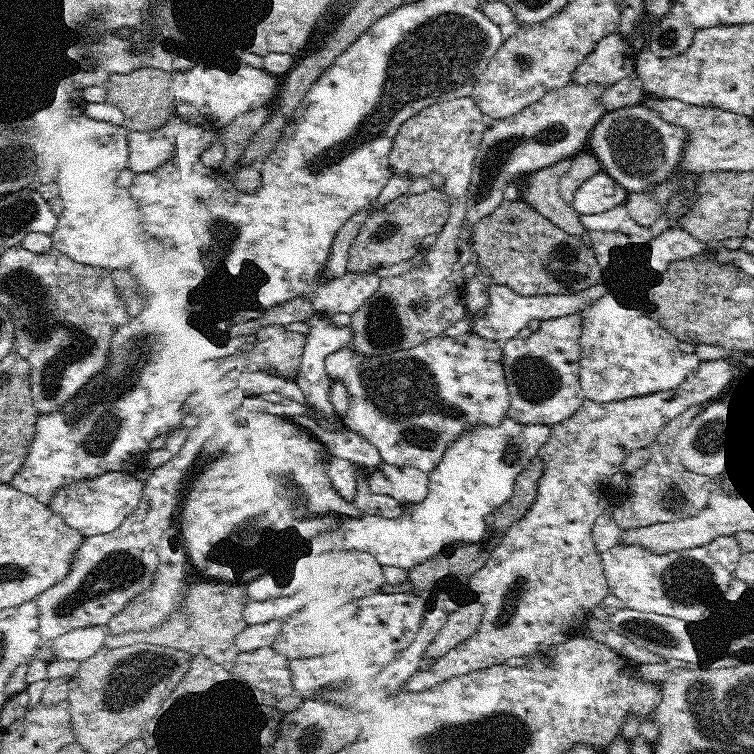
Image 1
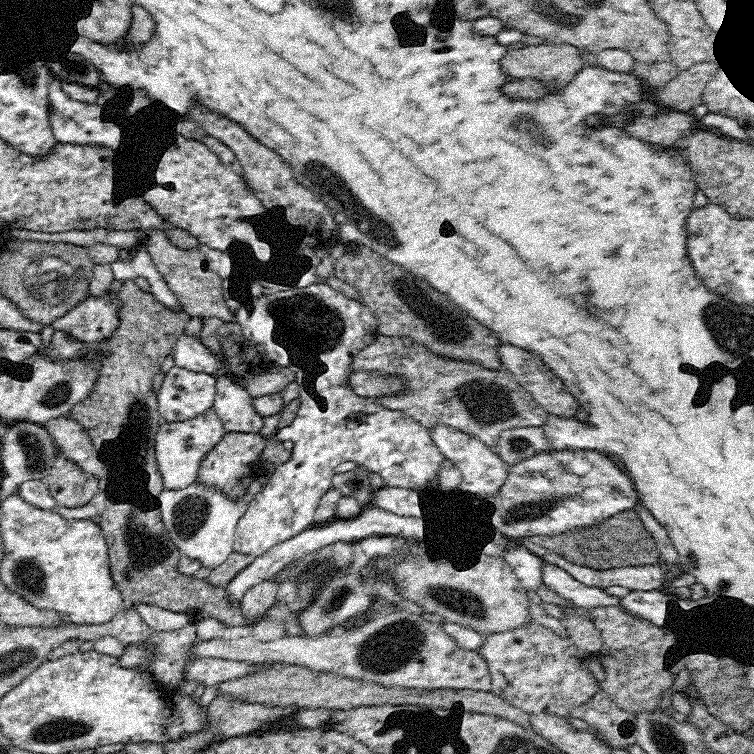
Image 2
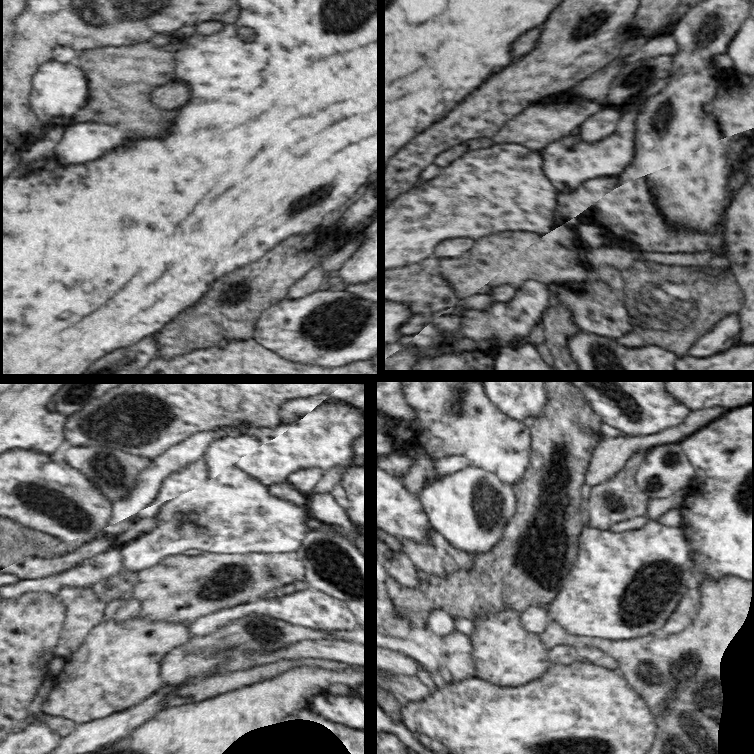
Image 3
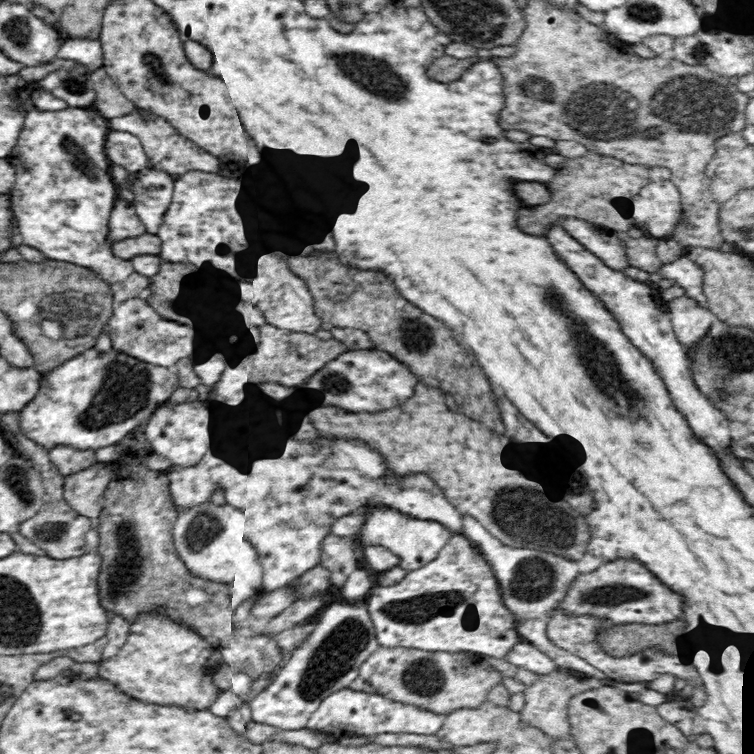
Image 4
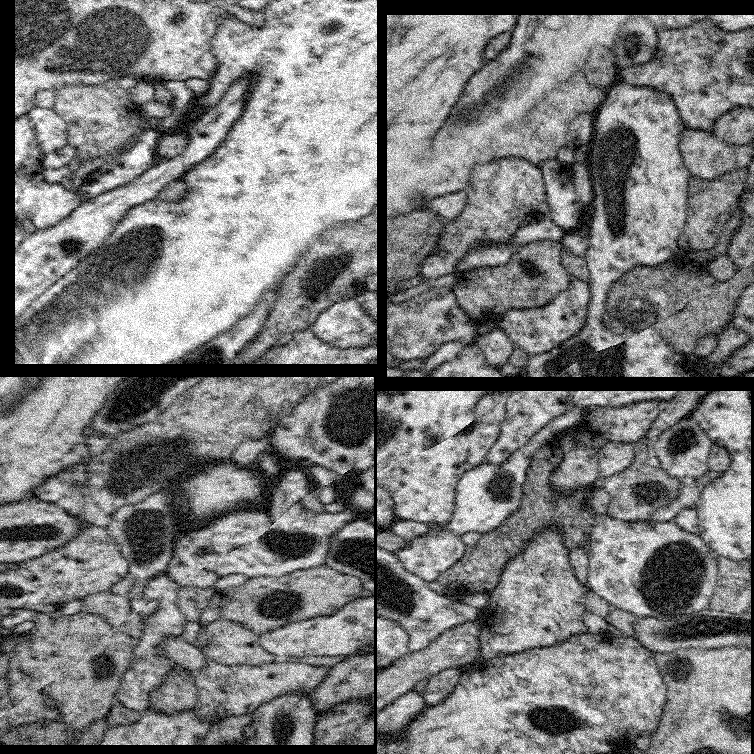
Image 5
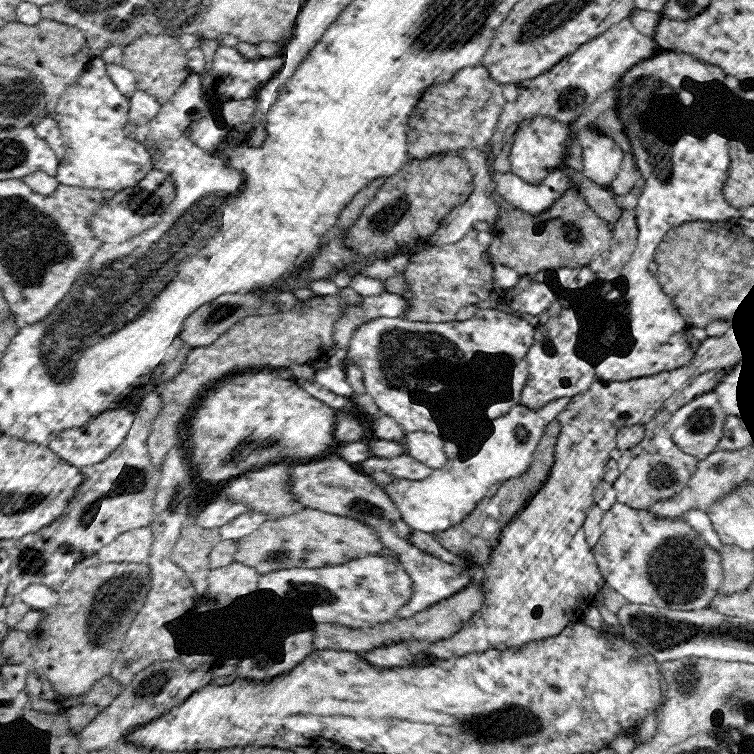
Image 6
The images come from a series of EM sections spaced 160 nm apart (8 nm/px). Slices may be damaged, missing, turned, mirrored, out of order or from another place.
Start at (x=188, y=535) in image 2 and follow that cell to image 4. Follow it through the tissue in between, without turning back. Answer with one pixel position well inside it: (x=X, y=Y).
(x=214, y=542)

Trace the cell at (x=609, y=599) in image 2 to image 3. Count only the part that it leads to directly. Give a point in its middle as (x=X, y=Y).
(x=107, y=565)

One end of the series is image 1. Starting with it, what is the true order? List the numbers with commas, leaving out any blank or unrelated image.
1, 6, 5, 4, 3, 2

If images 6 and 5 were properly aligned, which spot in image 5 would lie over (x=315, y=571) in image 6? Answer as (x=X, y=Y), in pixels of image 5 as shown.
(x=316, y=617)

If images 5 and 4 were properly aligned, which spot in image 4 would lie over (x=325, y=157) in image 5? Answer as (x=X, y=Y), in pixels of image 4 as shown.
(x=373, y=196)

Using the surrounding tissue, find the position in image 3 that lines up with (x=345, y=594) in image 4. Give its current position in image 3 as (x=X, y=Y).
(x=338, y=507)

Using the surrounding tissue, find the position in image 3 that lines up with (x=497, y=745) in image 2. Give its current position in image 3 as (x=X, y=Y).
(x=155, y=744)

